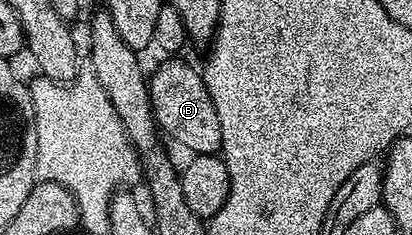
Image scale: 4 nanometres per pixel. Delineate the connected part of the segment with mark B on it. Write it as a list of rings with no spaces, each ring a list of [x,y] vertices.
[[[179,56],[168,57],[163,60],[167,62],[156,68],[155,75],[150,75],[149,89],[155,123],[168,139],[171,137],[177,145],[191,150],[187,152],[192,155],[218,153],[221,148],[221,126],[212,96],[202,73],[181,59]]]

